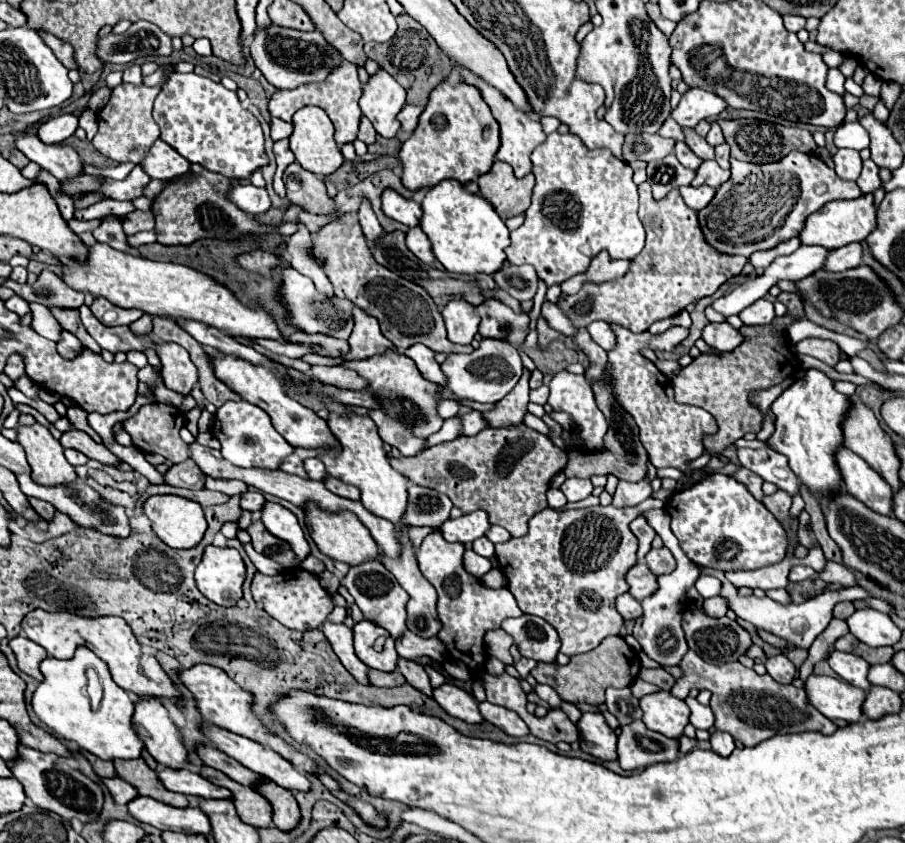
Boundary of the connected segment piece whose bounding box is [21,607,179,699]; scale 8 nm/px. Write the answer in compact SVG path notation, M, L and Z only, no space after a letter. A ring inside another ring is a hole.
M37 607L25 615L21 629L25 637L39 643L51 657L57 657L57 659L71 659L77 645L87 645L99 659L103 659L109 665L109 671L115 683L119 683L119 687L139 697L151 695L157 699L161 697L175 699L179 695L171 679L165 675L161 665L157 663L157 659L141 651L141 645L137 643L129 625L121 617L113 617L113 615L83 617L69 611L43 611L41 607Z

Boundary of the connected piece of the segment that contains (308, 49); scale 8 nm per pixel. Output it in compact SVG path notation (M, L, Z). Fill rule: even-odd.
M271 25L269 29L255 33L249 49L257 69L277 89L295 89L305 83L323 83L333 73L333 69L343 63L341 53L331 43L327 43L319 31L303 33Z

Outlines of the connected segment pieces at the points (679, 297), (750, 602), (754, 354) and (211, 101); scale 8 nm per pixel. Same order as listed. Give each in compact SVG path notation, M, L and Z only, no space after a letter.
M649 183L639 185L639 215L643 215L643 225L647 231L645 249L631 263L631 269L623 279L615 279L609 283L593 285L587 283L577 295L561 295L557 307L569 317L569 321L577 327L573 335L577 351L581 351L589 359L589 367L585 377L589 383L597 383L599 371L605 367L605 351L589 337L587 325L591 321L603 319L607 323L621 325L629 331L647 331L655 321L667 319L683 311L691 301L701 299L705 295L713 295L719 285L723 285L733 275L739 275L745 257L719 255L719 251L711 251L707 247L703 233L699 231L697 211L691 211L677 189L669 191L661 201L651 197Z
M717 571L715 575L723 581L721 595L729 601L729 609L733 609L733 611L737 613L737 617L741 617L741 619L745 619L745 621L757 625L759 629L765 629L765 631L769 631L769 633L773 633L773 635L777 635L777 637L789 641L791 645L797 643L799 649L803 649L803 647L809 649L811 641L813 641L819 633L825 631L825 627L827 627L829 621L833 619L833 613L831 613L831 611L833 611L833 605L835 605L835 603L839 603L839 601L855 601L855 599L863 599L865 595L869 595L869 593L867 593L865 589L861 589L861 587L841 587L841 589L833 589L833 591L829 589L829 591L825 591L825 593L821 593L821 595L817 595L817 597L813 597L813 599L801 603L801 605L779 605L779 603L775 603L773 599L769 599L769 597L763 597L763 599L757 599L757 597L753 597L753 595L751 595L751 597L739 597L735 585L731 585L731 583L725 579L725 575L723 575L721 571Z
M783 291L779 299L787 307L787 313L783 317L775 317L771 325L763 325L763 327L743 325L739 329L739 333L743 335L743 343L737 349L725 353L701 353L677 377L671 379L673 381L671 385L675 389L675 399L679 403L703 407L717 419L719 431L705 439L705 449L709 453L721 455L735 439L743 437L745 433L749 431L759 433L763 425L763 413L757 405L749 401L749 397L757 391L783 383L791 375L791 371L799 369L799 359L789 349L787 327L793 321L803 319L805 309L799 295L795 293Z
M197 73L169 75L155 99L153 119L161 127L161 139L165 143L177 149L191 163L201 163L209 171L245 179L257 167L267 163L261 123L243 109L235 91L229 91L221 83Z

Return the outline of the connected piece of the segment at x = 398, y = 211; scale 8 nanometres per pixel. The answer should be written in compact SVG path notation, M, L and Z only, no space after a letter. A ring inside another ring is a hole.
M387 187L381 193L381 209L387 217L405 223L409 227L419 225L419 203L413 199L403 199L395 189Z

